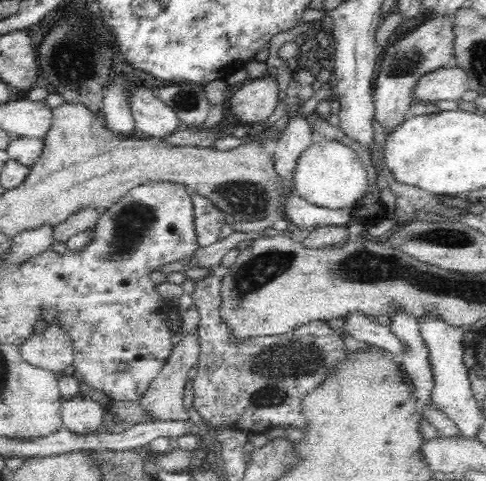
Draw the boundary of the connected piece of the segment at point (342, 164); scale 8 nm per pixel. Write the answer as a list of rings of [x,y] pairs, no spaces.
[[[338,140],[313,142],[302,152],[293,171],[294,191],[308,202],[322,208],[339,210],[356,208],[368,191],[370,182],[358,154],[349,145]]]

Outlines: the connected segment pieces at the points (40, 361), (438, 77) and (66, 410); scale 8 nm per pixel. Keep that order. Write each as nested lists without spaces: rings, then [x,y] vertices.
[[[49,325],[43,332],[30,335],[20,345],[20,352],[26,362],[56,374],[73,364],[73,340],[58,325]]]
[[[441,67],[424,74],[412,86],[414,102],[458,100],[468,90],[468,75],[460,67]]]
[[[79,393],[61,400],[60,414],[63,428],[72,434],[87,435],[97,432],[103,425],[105,410],[96,400]]]

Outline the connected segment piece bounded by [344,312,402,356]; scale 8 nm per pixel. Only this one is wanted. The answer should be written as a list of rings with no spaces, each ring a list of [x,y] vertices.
[[[348,312],[344,320],[346,320],[345,332],[356,340],[379,346],[396,356],[402,352],[400,339],[388,329],[388,325],[380,325],[376,320],[361,312]]]

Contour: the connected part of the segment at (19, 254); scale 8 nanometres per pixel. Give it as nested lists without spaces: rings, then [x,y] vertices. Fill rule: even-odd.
[[[45,223],[36,228],[28,228],[28,230],[18,232],[12,238],[12,250],[7,256],[7,261],[18,264],[18,262],[24,262],[28,256],[36,256],[36,254],[50,249],[54,240],[53,228],[52,225]]]

